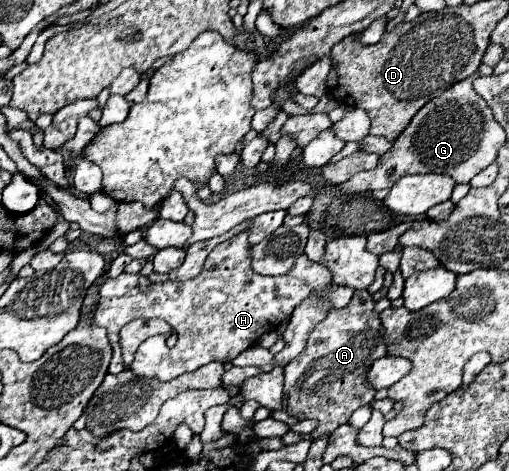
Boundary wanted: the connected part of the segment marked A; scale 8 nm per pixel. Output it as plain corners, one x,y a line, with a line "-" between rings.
354,291
352,301
344,309
332,309
312,331
304,351
284,367
284,401
288,413
302,419
318,419
320,423
312,431
312,441
316,435
332,433
342,423
348,423
356,409
374,399
376,391
368,385
366,375
372,363
388,353
384,327
374,305
368,291

